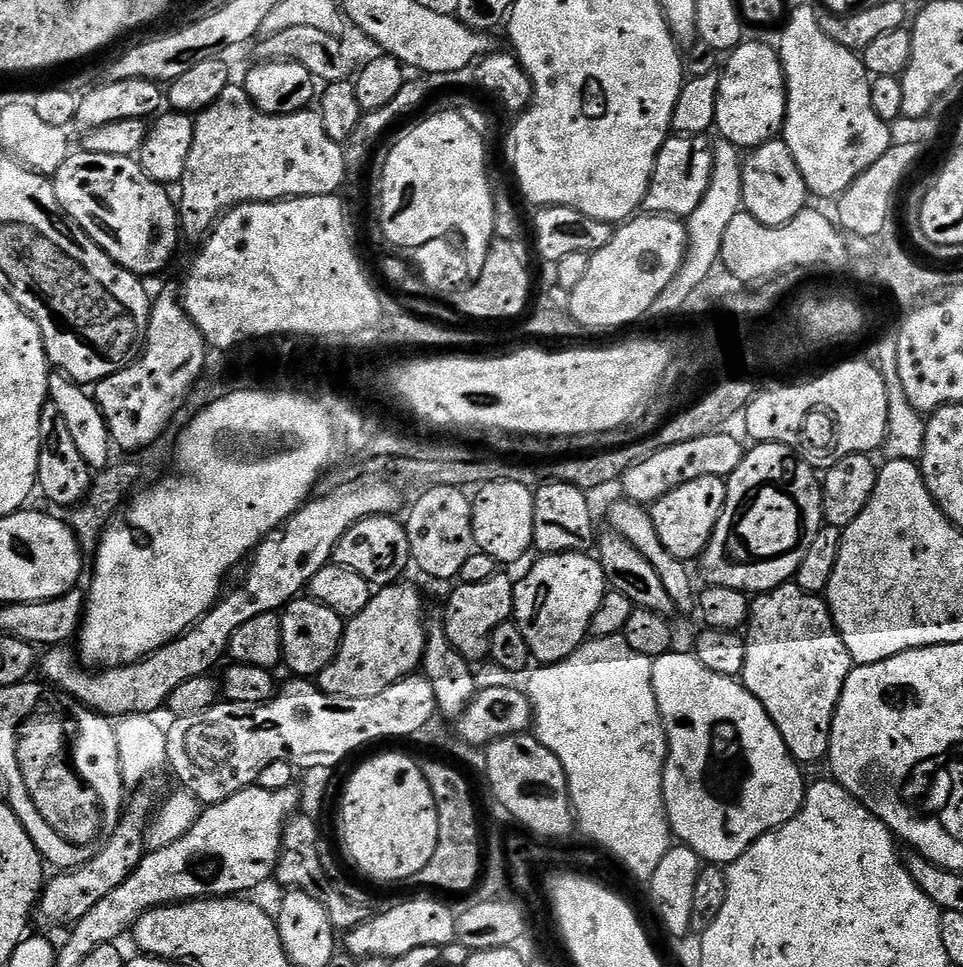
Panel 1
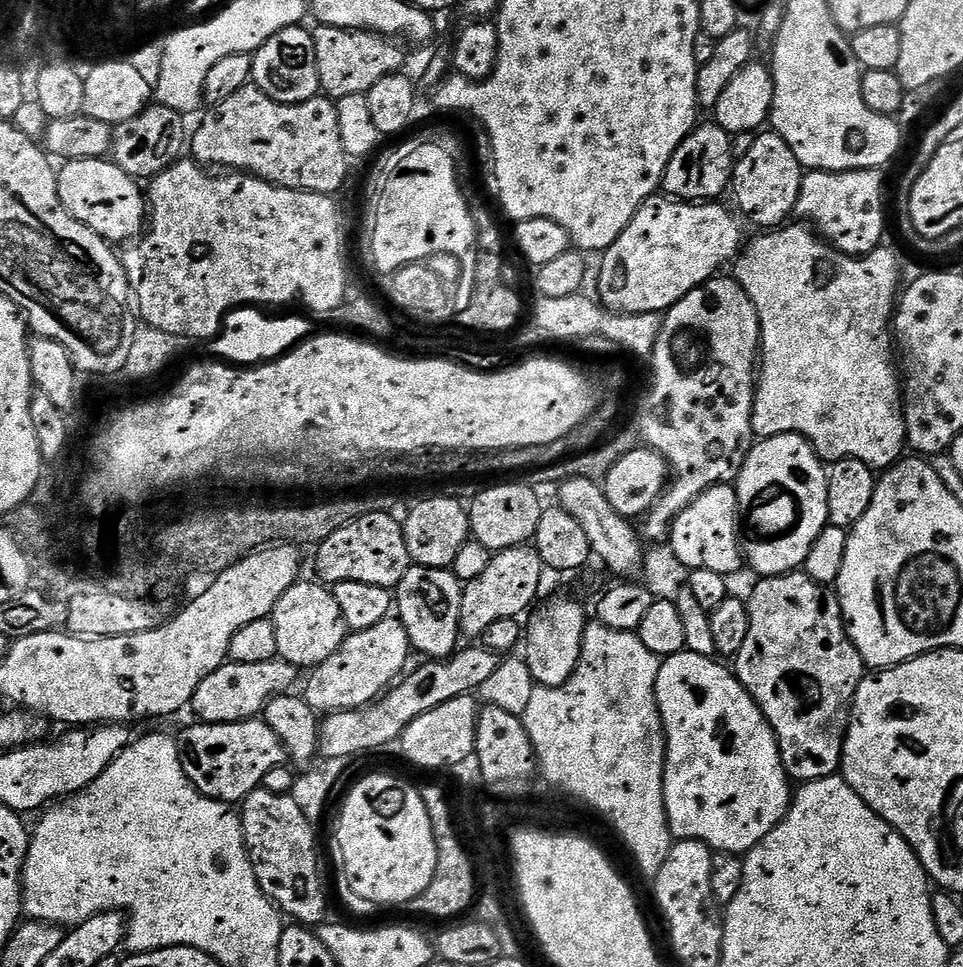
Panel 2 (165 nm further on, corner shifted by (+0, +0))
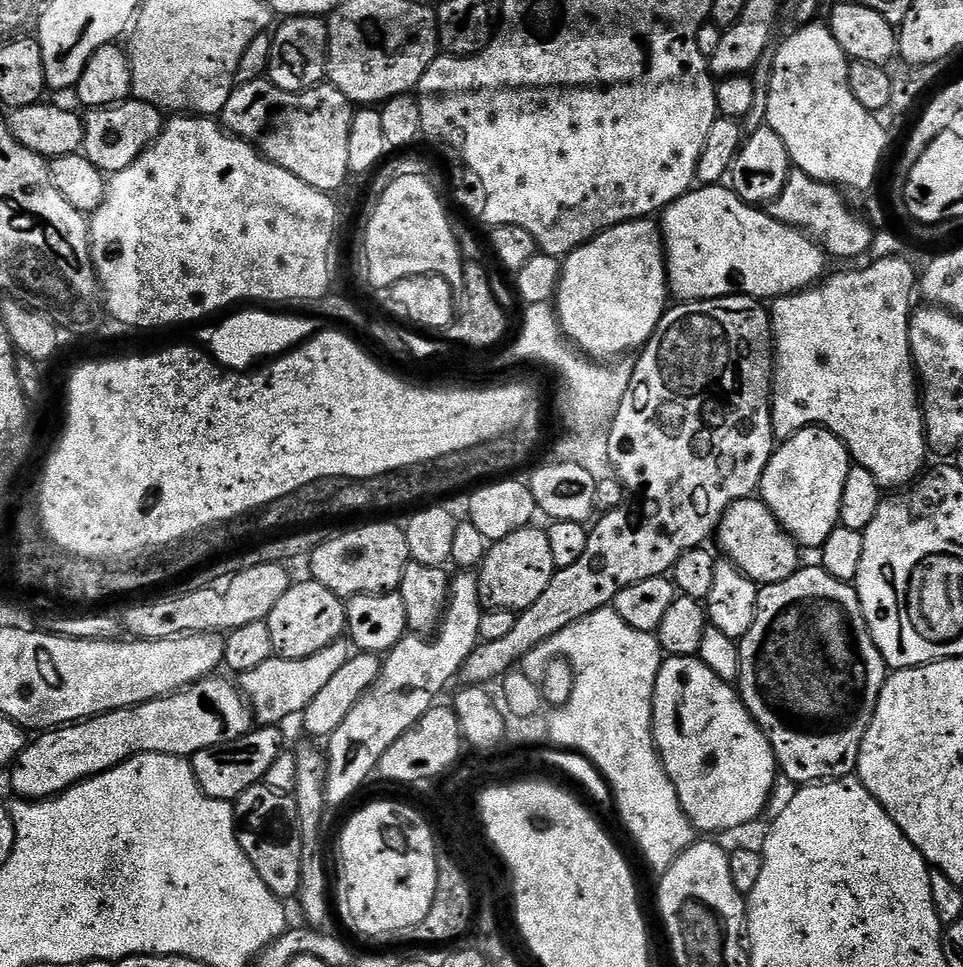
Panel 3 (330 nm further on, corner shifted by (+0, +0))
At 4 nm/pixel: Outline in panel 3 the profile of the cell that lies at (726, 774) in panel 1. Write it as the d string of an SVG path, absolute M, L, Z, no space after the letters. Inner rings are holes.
M668 656L660 665L660 672L656 675L656 685L652 694L652 740L656 744L656 752L664 763L666 774L678 794L678 802L682 810L688 815L688 820L696 827L697 833L712 834L708 832L732 832L743 824L748 824L764 808L764 802L772 790L772 783L778 777L776 755L772 753L770 742L764 736L762 729L756 725L756 719L748 712L748 707L740 699L740 693L729 681L718 678L714 670L710 670L696 656Z

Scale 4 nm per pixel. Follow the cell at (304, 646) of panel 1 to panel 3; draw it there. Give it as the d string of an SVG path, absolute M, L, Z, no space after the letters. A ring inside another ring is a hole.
M305 578L301 584L293 583L286 590L286 594L278 598L274 610L270 610L268 615L273 653L287 660L297 660L341 639L346 632L344 606L345 601L341 597L311 578Z

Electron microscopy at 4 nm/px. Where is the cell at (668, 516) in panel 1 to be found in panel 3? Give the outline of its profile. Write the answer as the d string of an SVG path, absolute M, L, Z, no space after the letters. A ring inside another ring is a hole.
M759 498L735 500L721 516L718 536L719 532L720 548L724 551L721 553L757 586L777 584L800 571L802 567L801 549Z

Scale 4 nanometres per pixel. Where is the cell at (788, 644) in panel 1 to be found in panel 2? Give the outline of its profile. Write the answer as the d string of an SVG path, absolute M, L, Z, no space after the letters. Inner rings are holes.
M803 570L787 572L784 576L765 576L755 582L756 589L746 600L750 630L746 633L746 643L734 658L736 676L774 730L784 769L793 781L837 775L848 717L852 715L852 699L866 675L864 660L848 637L840 599L831 587L814 582Z

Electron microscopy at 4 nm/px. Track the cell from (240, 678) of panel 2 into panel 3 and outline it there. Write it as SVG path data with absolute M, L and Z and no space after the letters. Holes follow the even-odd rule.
M341 638L306 658L287 660L273 655L272 659L262 662L262 666L254 666L254 670L239 673L238 687L248 701L255 723L260 726L280 726L283 720L291 716L299 717L330 682L330 678L334 678L334 674L346 664L349 655L349 641Z

